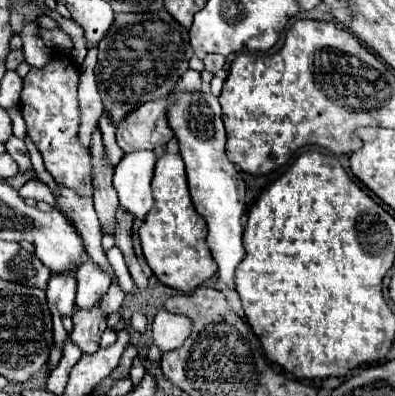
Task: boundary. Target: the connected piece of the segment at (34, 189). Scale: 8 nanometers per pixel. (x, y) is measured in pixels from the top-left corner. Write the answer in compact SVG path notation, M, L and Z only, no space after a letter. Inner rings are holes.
M31 180L31 182L27 182L25 186L21 186L21 196L23 196L23 198L43 200L43 202L47 202L47 204L55 204L55 198L51 196L49 188L47 188L43 182L39 182L39 180Z

